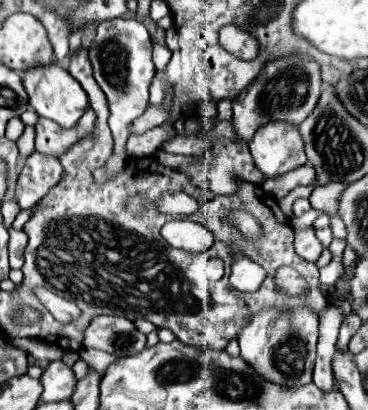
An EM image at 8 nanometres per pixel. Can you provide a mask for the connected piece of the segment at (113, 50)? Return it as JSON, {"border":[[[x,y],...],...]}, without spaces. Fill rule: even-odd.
{"border":[[[121,17],[121,19],[107,19],[97,25],[97,35],[93,41],[87,45],[89,51],[89,61],[95,71],[95,81],[103,89],[109,101],[111,117],[109,117],[109,127],[115,139],[115,155],[105,165],[103,169],[95,171],[95,181],[103,181],[107,175],[115,173],[121,169],[127,161],[126,143],[129,139],[129,125],[133,119],[141,117],[147,109],[149,103],[149,87],[151,79],[155,75],[155,65],[153,65],[153,45],[149,31],[145,25],[133,17]]]}

